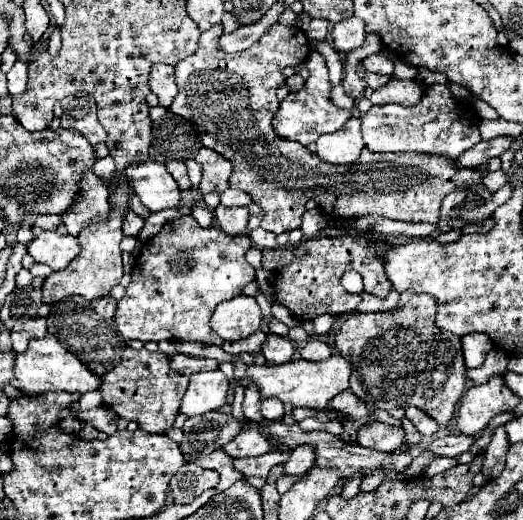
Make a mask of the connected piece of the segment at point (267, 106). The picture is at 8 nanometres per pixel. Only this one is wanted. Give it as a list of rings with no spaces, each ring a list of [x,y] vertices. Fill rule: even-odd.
[[[217,23],[209,31],[201,33],[199,47],[193,55],[179,61],[175,65],[175,77],[179,93],[169,105],[169,111],[191,121],[201,137],[201,143],[223,157],[227,157],[233,163],[233,173],[229,177],[229,185],[233,189],[247,191],[263,209],[261,227],[273,233],[283,233],[297,229],[301,225],[301,215],[305,213],[305,203],[309,199],[315,199],[319,207],[329,215],[329,219],[345,221],[355,217],[367,217],[367,215],[383,215],[387,219],[397,221],[425,221],[425,223],[437,223],[437,213],[441,207],[441,201],[451,191],[465,189],[473,191],[479,203],[487,203],[493,199],[493,191],[489,191],[483,185],[483,173],[479,169],[463,169],[457,167],[453,161],[439,157],[439,155],[413,155],[413,153],[373,153],[367,147],[361,151],[361,157],[355,163],[349,165],[329,165],[321,163],[315,153],[311,153],[307,147],[303,147],[297,141],[287,141],[275,135],[273,131],[273,115],[279,107],[279,101],[275,97],[275,91],[281,83],[285,83],[283,69],[293,67],[299,63],[305,63],[309,57],[309,39],[301,29],[293,25],[275,23],[257,43],[253,43],[247,51],[241,53],[225,53],[219,49],[219,37],[223,35],[223,25]]]

